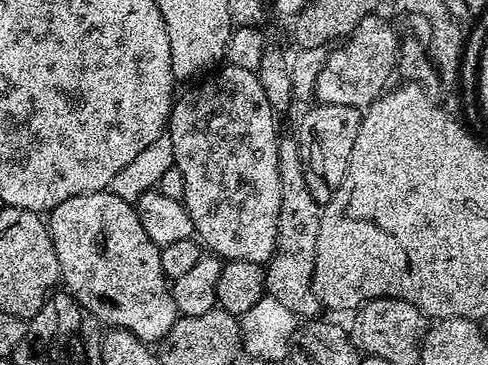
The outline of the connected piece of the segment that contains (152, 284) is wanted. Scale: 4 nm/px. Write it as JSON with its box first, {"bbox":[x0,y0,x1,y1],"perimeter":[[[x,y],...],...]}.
{"bbox":[48,189,177,344],"perimeter":[[[111,189],[99,190],[98,192],[83,193],[82,196],[70,197],[64,200],[62,204],[58,204],[49,211],[48,225],[53,240],[53,246],[56,250],[56,256],[59,262],[60,280],[65,289],[72,295],[80,306],[90,311],[96,317],[97,322],[108,328],[117,330],[129,330],[134,336],[138,336],[142,341],[149,344],[159,344],[170,332],[170,328],[177,320],[176,305],[174,304],[174,296],[169,279],[165,278],[162,272],[162,260],[160,259],[160,247],[155,246],[150,240],[150,236],[146,236],[142,224],[136,215],[135,205],[127,198],[119,198],[112,194]]]}

